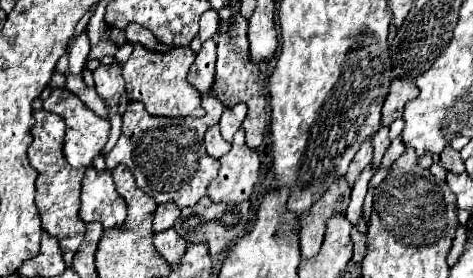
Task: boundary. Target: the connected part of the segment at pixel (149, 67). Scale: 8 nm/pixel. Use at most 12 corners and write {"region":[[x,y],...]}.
{"region":[[133,45],[131,101],[157,117],[203,117],[187,83],[195,53]]}

